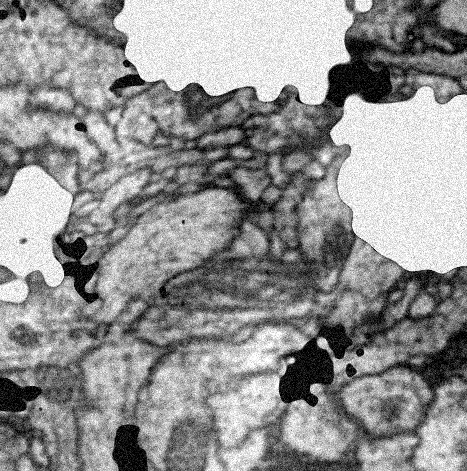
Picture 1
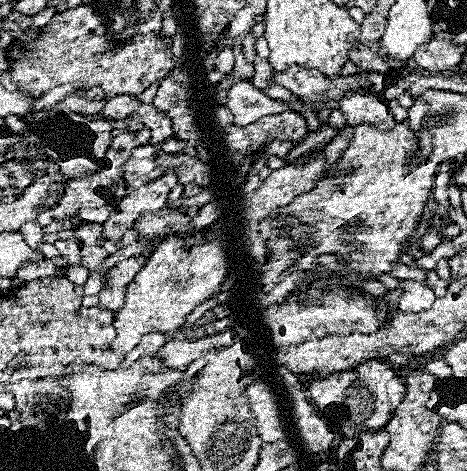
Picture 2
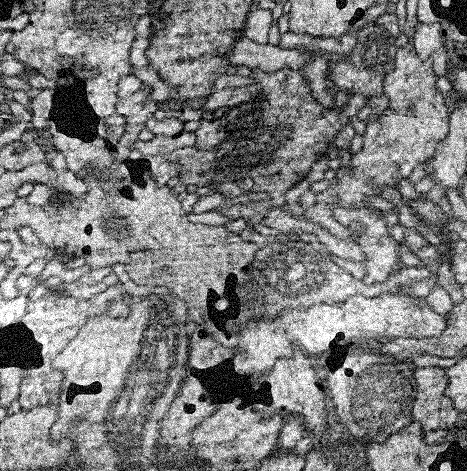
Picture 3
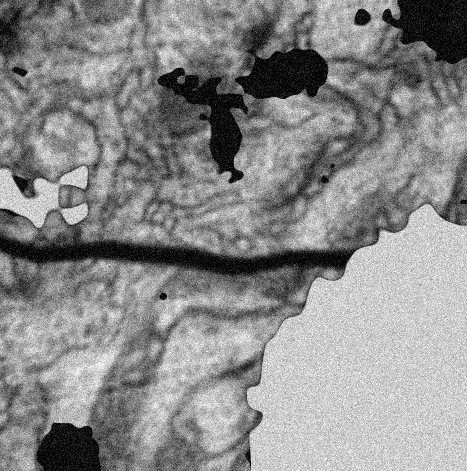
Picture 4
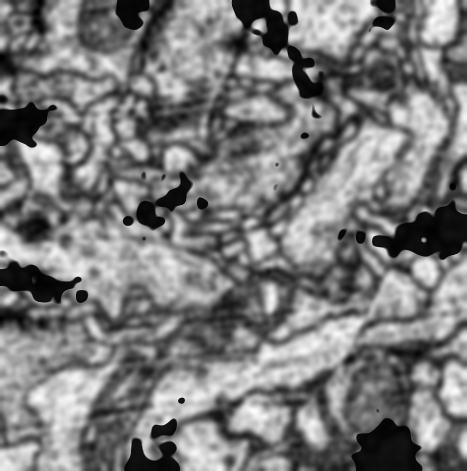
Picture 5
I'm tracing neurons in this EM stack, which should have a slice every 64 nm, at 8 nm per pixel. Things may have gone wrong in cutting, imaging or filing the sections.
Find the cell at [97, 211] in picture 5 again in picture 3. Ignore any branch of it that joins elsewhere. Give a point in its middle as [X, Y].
[163, 172]

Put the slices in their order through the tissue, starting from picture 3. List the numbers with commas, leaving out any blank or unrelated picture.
3, 5, 4, 2, 1

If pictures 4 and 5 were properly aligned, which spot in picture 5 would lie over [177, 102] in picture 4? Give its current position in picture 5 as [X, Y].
[169, 119]

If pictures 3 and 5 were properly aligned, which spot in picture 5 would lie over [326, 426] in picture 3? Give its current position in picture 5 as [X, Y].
[319, 423]

